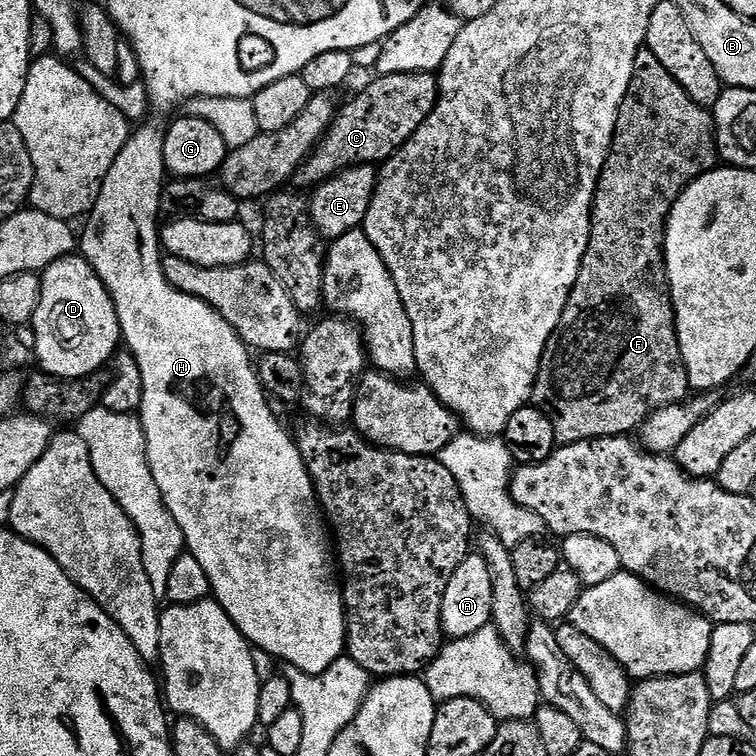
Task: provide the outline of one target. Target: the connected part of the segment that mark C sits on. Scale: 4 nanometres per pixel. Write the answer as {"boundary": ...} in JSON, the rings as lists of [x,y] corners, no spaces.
{"boundary":[[[407,72],[406,74],[390,74],[389,76],[377,75],[349,104],[341,103],[332,125],[328,132],[316,145],[315,150],[304,159],[303,164],[294,175],[294,184],[300,190],[312,190],[327,180],[346,171],[348,168],[356,168],[360,164],[379,166],[385,160],[389,160],[407,140],[426,122],[426,118],[434,110],[438,99],[438,80],[430,72]]]}

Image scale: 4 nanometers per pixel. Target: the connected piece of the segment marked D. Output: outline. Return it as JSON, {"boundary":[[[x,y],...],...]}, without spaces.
{"boundary":[[[80,254],[58,258],[39,279],[40,301],[30,321],[37,338],[34,356],[40,359],[39,367],[63,381],[96,375],[122,344],[118,314],[106,286]]]}

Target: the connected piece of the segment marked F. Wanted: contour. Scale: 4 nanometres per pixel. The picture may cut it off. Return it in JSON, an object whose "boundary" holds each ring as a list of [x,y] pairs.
{"boundary":[[[648,47],[641,48],[638,58],[634,58],[634,74],[630,78],[630,90],[622,102],[616,119],[616,129],[612,135],[612,150],[606,158],[596,187],[596,197],[592,203],[592,236],[588,239],[588,249],[582,258],[578,278],[570,290],[566,310],[554,334],[546,342],[546,350],[542,354],[542,362],[536,375],[536,384],[532,387],[531,403],[541,408],[550,418],[557,445],[577,444],[583,440],[597,440],[603,436],[635,433],[651,412],[689,399],[688,375],[678,346],[676,321],[672,314],[672,297],[668,295],[668,281],[664,274],[664,226],[668,222],[672,203],[678,199],[680,193],[699,176],[712,171],[717,164],[716,124],[712,121],[711,111],[705,105],[694,102],[688,97],[686,90],[682,90],[680,83],[658,62],[658,58],[654,58],[654,54]]]}

